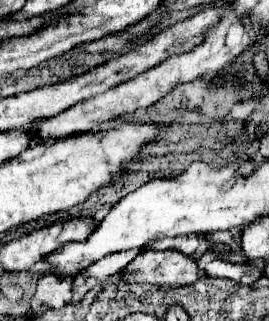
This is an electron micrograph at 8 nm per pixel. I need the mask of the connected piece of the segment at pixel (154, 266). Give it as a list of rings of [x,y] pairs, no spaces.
[[[179,250],[141,252],[123,272],[125,282],[149,282],[157,286],[183,286],[203,278],[199,264]]]

